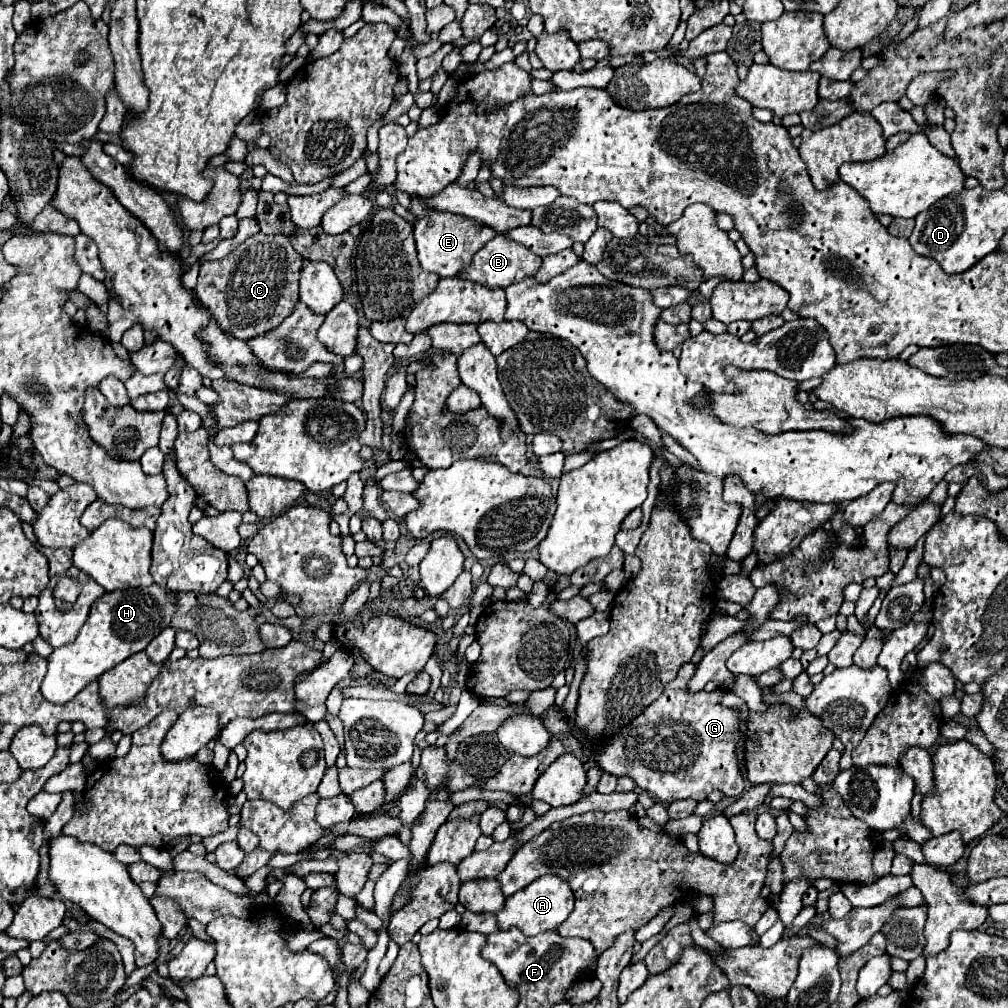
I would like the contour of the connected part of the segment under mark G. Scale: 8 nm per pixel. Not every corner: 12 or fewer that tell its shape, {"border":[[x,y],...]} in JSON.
{"border":[[694,665],[596,747],[666,803],[738,797],[738,713]]}

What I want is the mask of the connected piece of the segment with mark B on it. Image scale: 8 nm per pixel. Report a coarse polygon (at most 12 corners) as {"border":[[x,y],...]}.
{"border":[[496,235],[458,277],[508,287],[532,277],[542,257]]}

